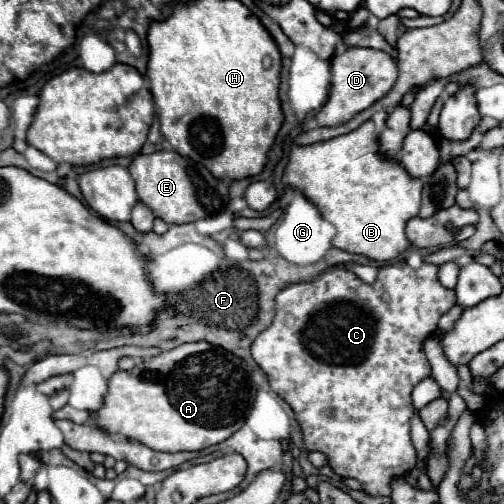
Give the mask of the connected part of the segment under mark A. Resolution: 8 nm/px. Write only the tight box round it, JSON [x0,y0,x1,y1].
[94,342,256,450]

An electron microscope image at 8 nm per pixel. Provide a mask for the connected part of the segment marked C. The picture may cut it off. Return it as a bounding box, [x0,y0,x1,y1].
[252,262,456,498]

